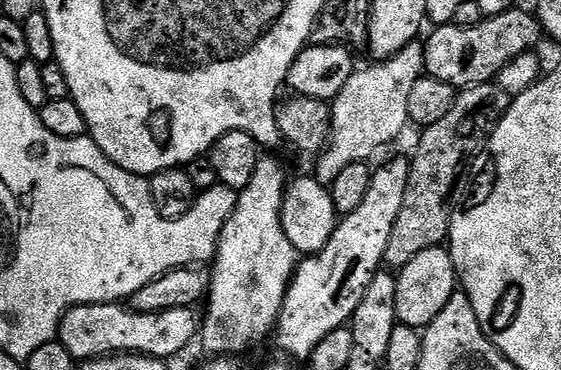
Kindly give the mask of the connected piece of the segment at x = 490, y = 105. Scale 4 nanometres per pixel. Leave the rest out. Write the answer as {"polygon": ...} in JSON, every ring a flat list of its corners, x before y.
{"polygon":[[497,84,470,86,457,93,454,108,446,112,443,120,438,120,438,124,423,127,421,134,424,135,421,136,416,151,410,154,406,197,402,200,402,212,398,212,398,220,394,220,394,232,390,232,390,244,386,244,385,267,393,266,393,271,399,272,406,264,410,264,410,260,414,260,414,256,418,256,418,252,426,252,426,248,444,246,448,242,450,203,453,201,452,189,456,186,456,177,459,176,460,169,462,174,469,160,485,149,489,136,507,112,509,101,507,92]]}

